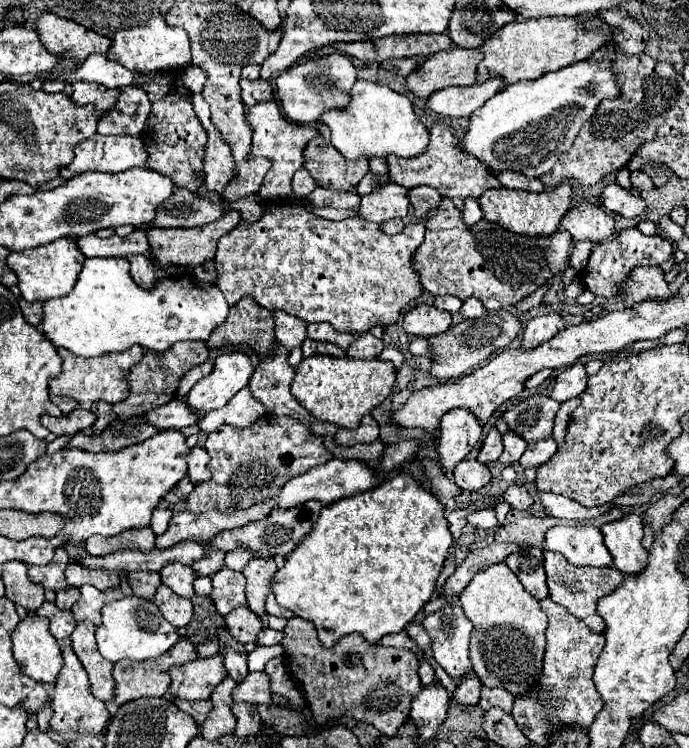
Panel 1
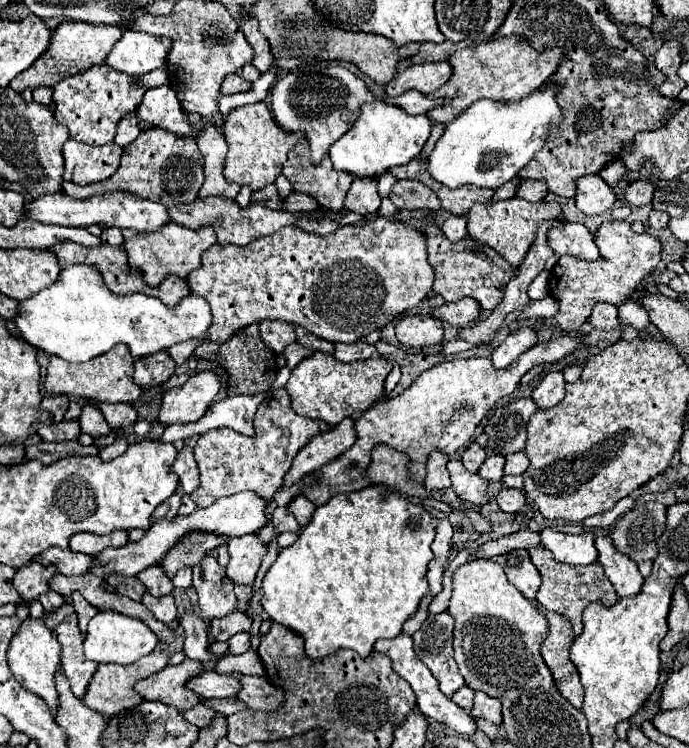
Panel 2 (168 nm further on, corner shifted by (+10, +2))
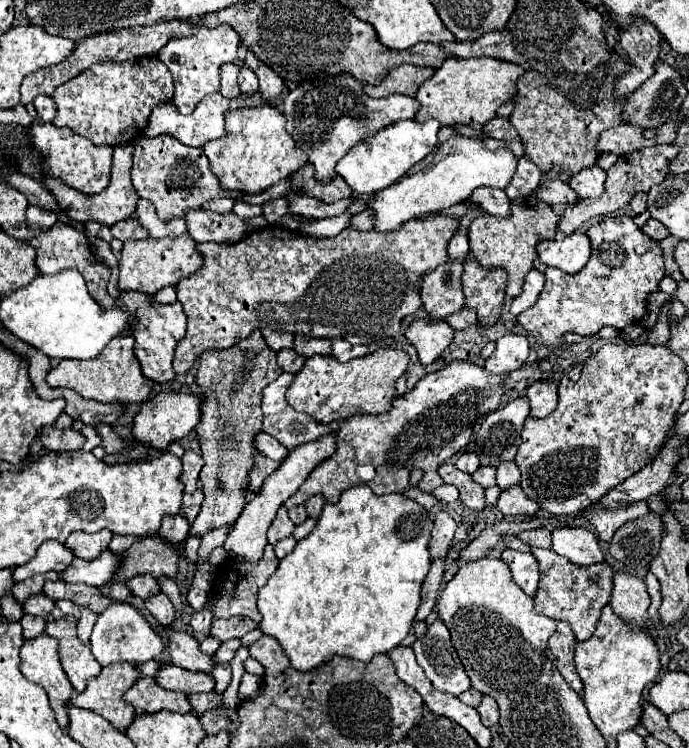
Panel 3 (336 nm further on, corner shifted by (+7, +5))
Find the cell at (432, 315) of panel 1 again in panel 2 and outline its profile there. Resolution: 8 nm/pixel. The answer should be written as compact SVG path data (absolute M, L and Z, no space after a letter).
M408 315L396 323L396 337L408 347L430 347L442 341L442 321L432 315Z

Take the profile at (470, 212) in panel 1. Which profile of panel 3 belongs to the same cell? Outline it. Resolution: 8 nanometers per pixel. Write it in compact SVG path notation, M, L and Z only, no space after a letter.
M455 234L449 242L449 262L429 272L421 282L421 300L425 312L435 320L445 320L465 306L461 274L469 244L465 234Z

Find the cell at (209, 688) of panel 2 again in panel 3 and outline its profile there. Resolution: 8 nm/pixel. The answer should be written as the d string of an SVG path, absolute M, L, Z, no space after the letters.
M167 664L157 670L155 674L157 684L165 690L177 690L183 694L195 692L211 692L215 688L215 680L211 674L205 672L187 672L175 664Z

